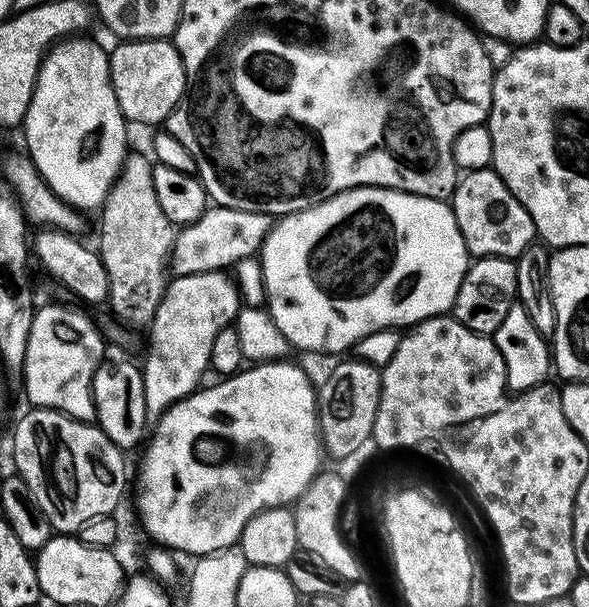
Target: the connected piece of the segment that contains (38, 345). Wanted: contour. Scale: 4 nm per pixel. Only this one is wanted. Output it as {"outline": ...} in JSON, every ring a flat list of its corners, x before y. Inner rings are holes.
{"outline":[[45,306,33,315,31,332,27,336,27,352,23,363,25,374,25,394,29,397,28,405,43,410,57,410,80,422,96,423,96,404,93,399,92,382,96,370,106,361,105,346,107,338,97,331,97,326,81,310,73,306]]}

